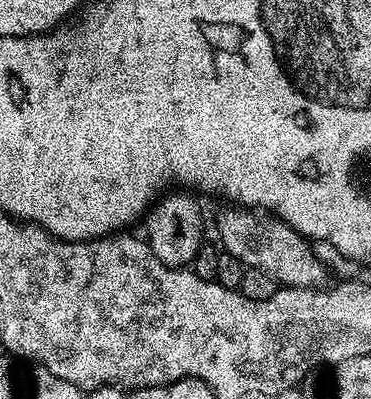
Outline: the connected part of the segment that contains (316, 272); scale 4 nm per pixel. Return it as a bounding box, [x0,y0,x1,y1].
[218,205,327,288]

